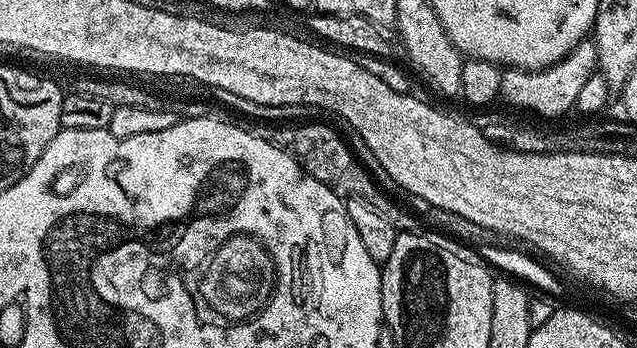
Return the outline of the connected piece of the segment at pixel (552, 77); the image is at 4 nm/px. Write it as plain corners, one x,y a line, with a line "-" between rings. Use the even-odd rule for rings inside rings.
586,41
571,49
571,53
567,53
567,57
563,57
555,65
541,71
502,70
500,98
506,99
513,107
522,107
523,110
534,111
545,119
553,119
556,115
565,115
576,108
577,98
587,77
591,77
596,71
597,46
592,41

